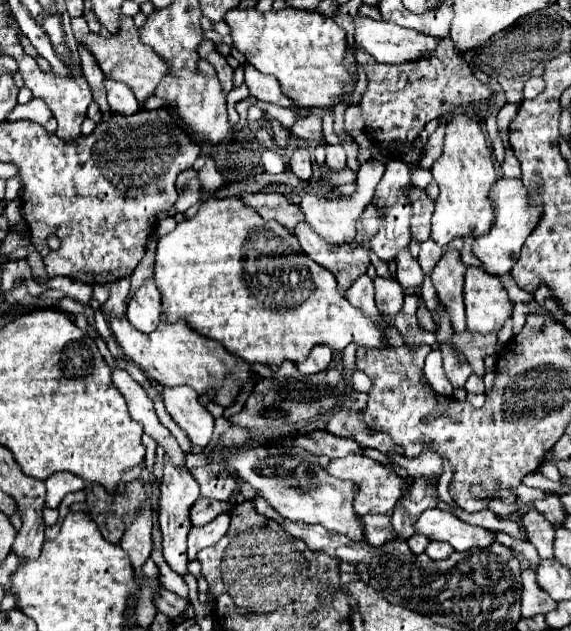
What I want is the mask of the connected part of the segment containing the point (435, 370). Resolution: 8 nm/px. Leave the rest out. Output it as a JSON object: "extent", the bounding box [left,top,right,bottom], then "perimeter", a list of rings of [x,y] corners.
{"extent":[424,349,454,397],"perimeter":[[[434,349],[434,351],[428,353],[426,365],[424,365],[424,375],[426,375],[428,383],[432,385],[432,389],[434,389],[438,395],[452,397],[454,387],[450,385],[446,373],[444,373],[444,367],[442,367],[442,353],[440,353],[438,349]]]}

